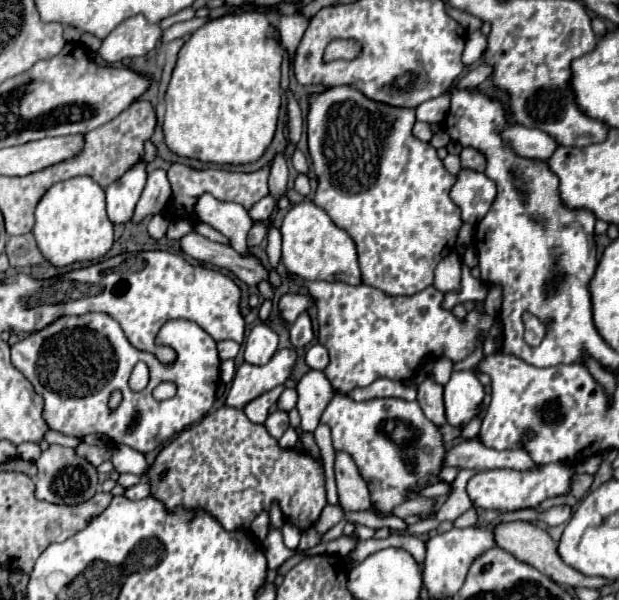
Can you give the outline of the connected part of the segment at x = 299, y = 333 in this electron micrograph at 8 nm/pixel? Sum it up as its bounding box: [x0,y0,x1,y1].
[290,311,314,347]

